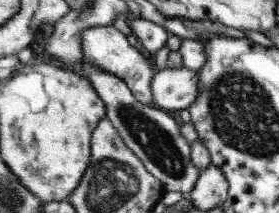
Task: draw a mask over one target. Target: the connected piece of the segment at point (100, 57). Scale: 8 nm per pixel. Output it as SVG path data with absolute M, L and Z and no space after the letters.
M113 25L99 26L85 30L82 33L82 55L86 55L86 61L102 71L108 71L123 79L134 93L138 101L148 104L153 103L152 82L157 74L152 57L142 54L141 49L132 46L128 42L128 36L120 33Z

